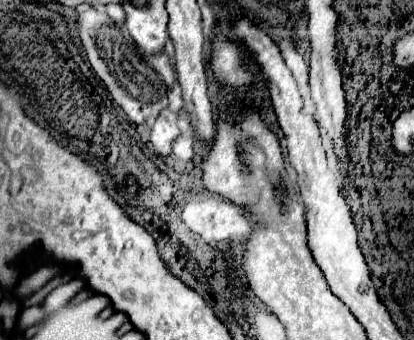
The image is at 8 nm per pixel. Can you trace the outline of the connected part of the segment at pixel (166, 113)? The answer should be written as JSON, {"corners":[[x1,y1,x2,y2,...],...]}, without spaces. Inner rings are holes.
{"corners":[[164,109,154,127,152,127,152,135,150,141,154,145,154,151,160,157,168,157,172,155,172,143,180,137,180,125,178,125,178,115,170,109]]}

